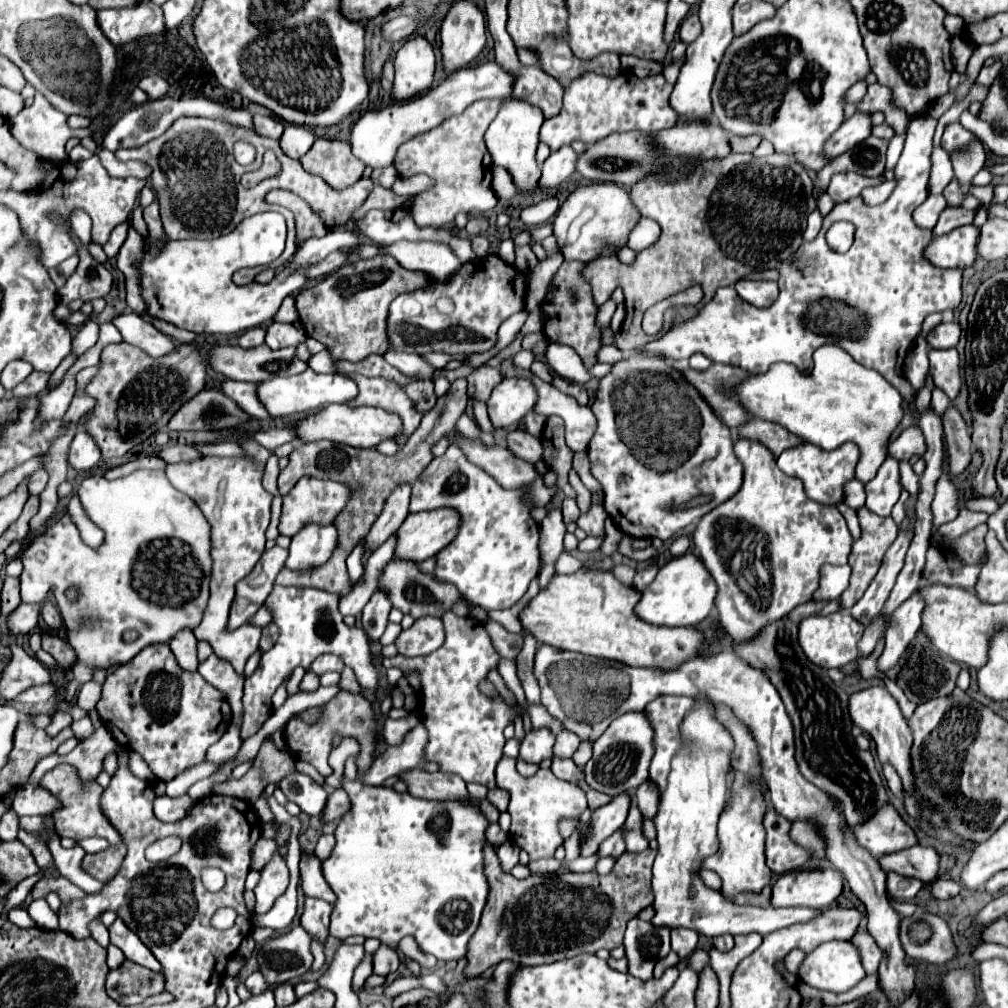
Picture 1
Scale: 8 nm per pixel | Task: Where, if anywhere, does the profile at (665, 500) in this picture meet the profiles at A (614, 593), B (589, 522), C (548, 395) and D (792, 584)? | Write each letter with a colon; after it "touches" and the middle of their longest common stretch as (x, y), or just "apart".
A: apart
B: touches (605, 510)
C: touches (595, 429)
D: touches (736, 492)

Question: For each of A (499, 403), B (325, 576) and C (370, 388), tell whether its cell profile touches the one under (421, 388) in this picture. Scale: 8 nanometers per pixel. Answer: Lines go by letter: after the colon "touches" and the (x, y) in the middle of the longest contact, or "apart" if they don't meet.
A: apart
B: touches (431, 409)
C: touches (411, 400)

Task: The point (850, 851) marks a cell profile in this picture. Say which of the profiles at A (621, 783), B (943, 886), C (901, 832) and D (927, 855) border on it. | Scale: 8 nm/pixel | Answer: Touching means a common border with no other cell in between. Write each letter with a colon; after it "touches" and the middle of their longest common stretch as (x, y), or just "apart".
A: touches (616, 718)
B: apart
C: touches (861, 845)
D: touches (880, 866)

